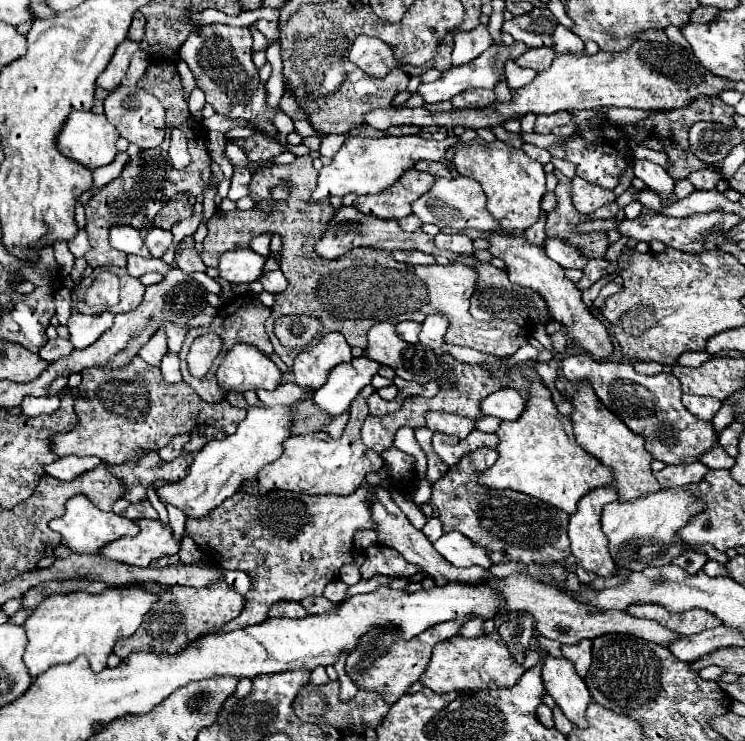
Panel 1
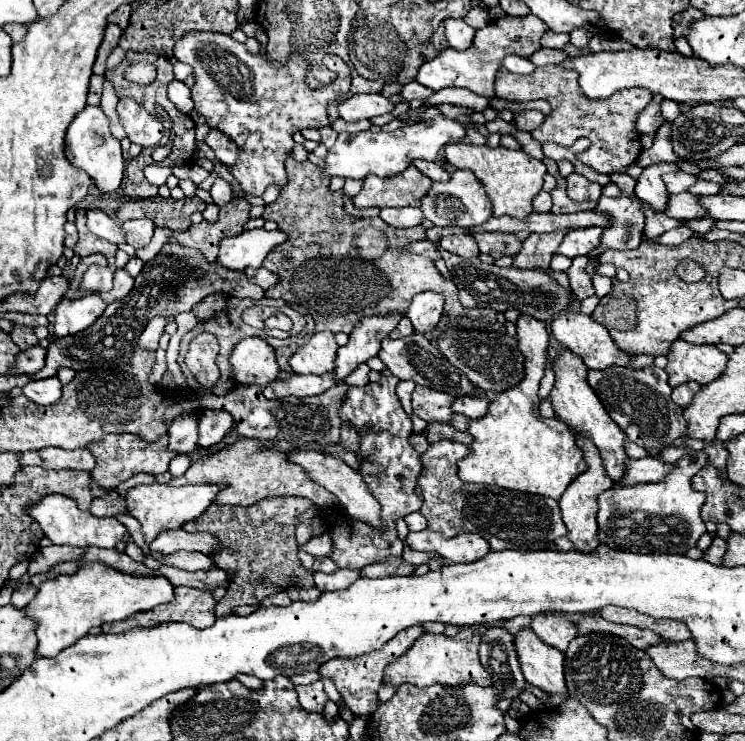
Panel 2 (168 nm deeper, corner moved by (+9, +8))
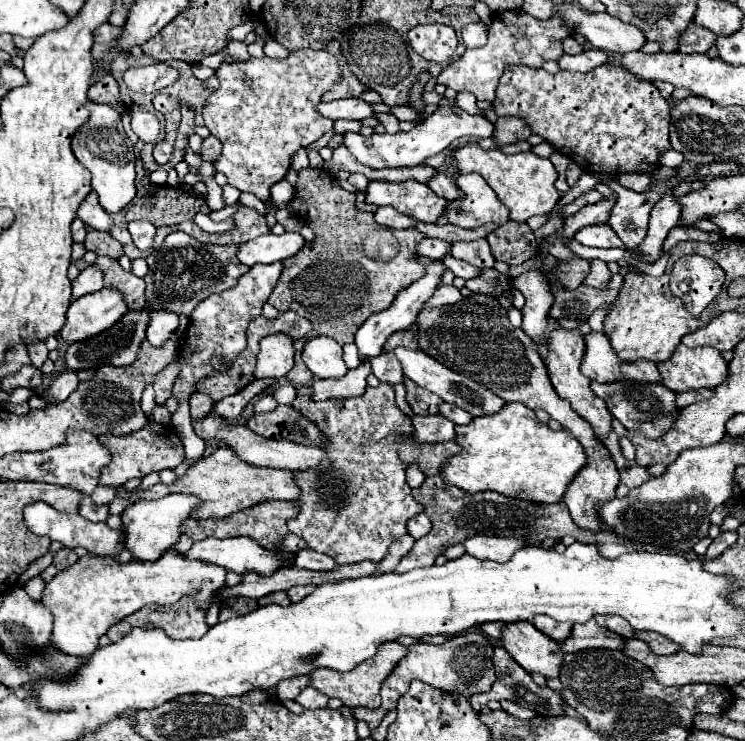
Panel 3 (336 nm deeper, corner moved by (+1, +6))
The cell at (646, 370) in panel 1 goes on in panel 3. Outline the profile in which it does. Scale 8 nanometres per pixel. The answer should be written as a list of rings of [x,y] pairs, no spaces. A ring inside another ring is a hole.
[[[678,345],[674,355],[657,364],[662,375],[662,383],[676,393],[700,387],[716,387],[728,375],[728,363],[722,353],[712,347],[696,347],[690,349],[686,345]]]

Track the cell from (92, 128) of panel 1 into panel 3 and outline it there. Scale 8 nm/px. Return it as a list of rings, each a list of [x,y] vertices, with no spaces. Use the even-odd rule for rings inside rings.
[[[88,103],[88,109],[90,109],[90,119],[74,133],[72,151],[76,159],[92,173],[92,189],[98,193],[102,209],[108,213],[118,213],[136,195],[134,147],[122,129],[120,113],[116,109],[98,103]]]

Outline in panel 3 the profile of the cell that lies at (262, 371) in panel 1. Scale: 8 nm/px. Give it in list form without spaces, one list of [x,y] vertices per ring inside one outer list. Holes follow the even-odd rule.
[[[284,333],[260,339],[260,353],[254,367],[256,379],[280,379],[294,367],[294,345]]]

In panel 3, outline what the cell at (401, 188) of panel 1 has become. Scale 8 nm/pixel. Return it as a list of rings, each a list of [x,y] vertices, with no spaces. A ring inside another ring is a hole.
[[[408,179],[402,183],[370,181],[366,189],[366,203],[390,205],[402,215],[410,215],[424,223],[436,223],[448,201],[436,195],[426,183]]]

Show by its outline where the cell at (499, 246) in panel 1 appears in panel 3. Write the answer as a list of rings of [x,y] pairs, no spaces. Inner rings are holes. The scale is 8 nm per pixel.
[[[590,331],[584,335],[586,353],[582,359],[582,371],[594,381],[610,383],[618,379],[636,379],[636,381],[660,381],[656,363],[648,359],[622,361],[614,351],[606,333]]]

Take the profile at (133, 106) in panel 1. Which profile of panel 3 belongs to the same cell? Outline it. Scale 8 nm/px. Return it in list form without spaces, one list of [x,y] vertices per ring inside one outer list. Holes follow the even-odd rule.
[[[132,113],[132,129],[138,135],[138,139],[144,143],[154,145],[160,141],[162,125],[160,119],[152,113]]]

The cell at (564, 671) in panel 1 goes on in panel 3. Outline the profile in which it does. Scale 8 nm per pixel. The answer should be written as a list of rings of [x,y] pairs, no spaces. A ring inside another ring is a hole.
[[[530,621],[508,623],[502,633],[502,647],[530,675],[538,673],[544,679],[554,679],[560,675],[564,651]]]

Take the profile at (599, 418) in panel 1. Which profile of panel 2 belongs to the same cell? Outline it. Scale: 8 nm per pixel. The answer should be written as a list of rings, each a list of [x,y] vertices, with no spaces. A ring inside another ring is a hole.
[[[560,351],[558,357],[552,363],[552,371],[556,377],[554,389],[550,391],[550,401],[552,407],[556,411],[556,415],[576,433],[588,433],[588,437],[594,441],[594,445],[600,451],[602,457],[602,465],[606,469],[606,473],[610,475],[612,481],[620,479],[624,473],[624,461],[628,459],[624,453],[624,439],[626,435],[622,433],[622,429],[610,419],[610,415],[606,413],[604,405],[600,403],[600,399],[596,397],[596,393],[592,391],[592,387],[586,381],[586,373],[588,367],[580,361],[580,357],[576,357],[576,353],[572,351]]]

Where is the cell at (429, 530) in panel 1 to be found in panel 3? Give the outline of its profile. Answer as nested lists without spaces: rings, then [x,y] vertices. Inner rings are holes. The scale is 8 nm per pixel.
[[[420,513],[420,515],[416,515],[416,517],[412,517],[412,519],[408,521],[408,533],[410,533],[414,539],[420,539],[420,537],[428,535],[430,529],[432,529],[432,523],[430,523],[430,519],[428,519],[426,513]]]

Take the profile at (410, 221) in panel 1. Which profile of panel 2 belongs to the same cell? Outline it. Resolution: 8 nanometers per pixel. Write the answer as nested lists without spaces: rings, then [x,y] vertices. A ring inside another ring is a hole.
[[[386,207],[386,209],[380,209],[380,217],[390,227],[396,227],[396,229],[416,227],[424,219],[422,209],[418,209],[418,207],[402,207],[402,209],[390,209],[390,207]]]

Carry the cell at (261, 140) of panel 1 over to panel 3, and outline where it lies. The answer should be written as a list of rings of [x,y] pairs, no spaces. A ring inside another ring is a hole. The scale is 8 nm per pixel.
[[[214,135],[206,137],[204,143],[202,143],[202,153],[200,153],[200,157],[202,157],[204,161],[212,161],[212,163],[214,163],[220,155],[222,155],[222,141],[220,141],[218,137],[214,137]]]

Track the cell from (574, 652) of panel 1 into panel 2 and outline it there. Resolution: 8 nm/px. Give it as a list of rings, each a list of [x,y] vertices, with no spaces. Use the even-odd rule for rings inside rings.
[[[538,615],[530,623],[532,631],[558,651],[566,651],[568,643],[576,637],[576,625],[562,615]]]

